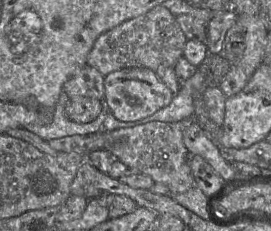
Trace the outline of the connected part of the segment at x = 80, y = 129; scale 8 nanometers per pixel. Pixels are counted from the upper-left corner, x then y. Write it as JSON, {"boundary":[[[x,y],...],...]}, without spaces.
{"boundary":[[[63,90],[53,109],[52,118],[48,123],[32,123],[24,128],[46,141],[72,135],[86,135],[100,132],[108,113],[110,113],[106,100],[101,100],[103,110],[97,119],[86,124],[75,123],[67,118],[65,108],[69,100],[70,97]]]}

